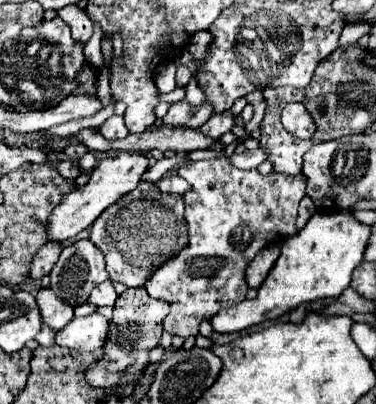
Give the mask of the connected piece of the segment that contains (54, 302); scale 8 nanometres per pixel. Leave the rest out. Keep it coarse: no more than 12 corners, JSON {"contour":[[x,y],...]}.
{"contour":[[51,288],[37,292],[43,322],[55,332],[73,320],[73,306]]}

